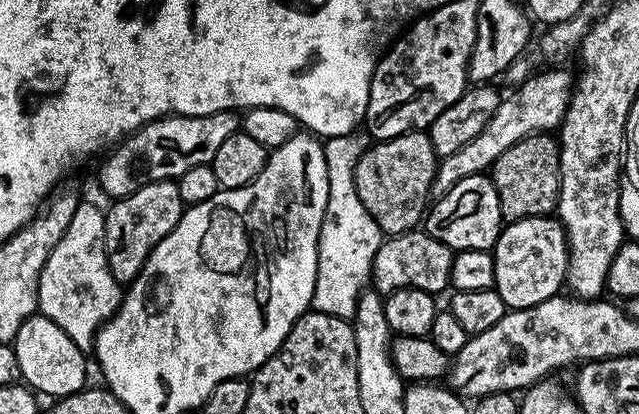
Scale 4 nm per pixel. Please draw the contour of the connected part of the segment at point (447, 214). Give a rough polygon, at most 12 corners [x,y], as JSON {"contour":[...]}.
{"contour":[[487,173],[457,181],[425,216],[450,247],[491,251],[504,226]]}

